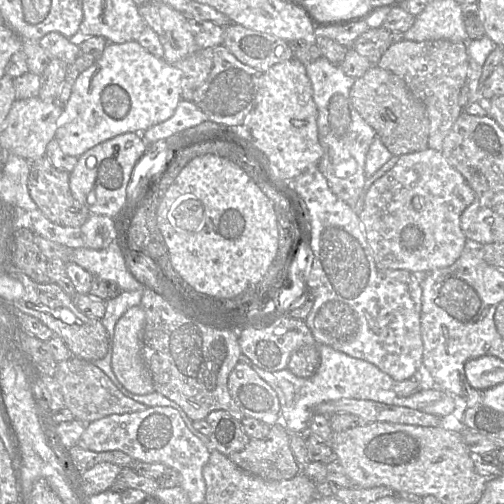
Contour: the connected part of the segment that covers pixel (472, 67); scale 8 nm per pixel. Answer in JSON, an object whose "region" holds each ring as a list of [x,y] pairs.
{"region":[[[488,36],[467,41],[467,54],[470,59],[468,67],[468,102],[475,103],[481,100],[480,76],[482,67],[488,55],[498,45]]]}

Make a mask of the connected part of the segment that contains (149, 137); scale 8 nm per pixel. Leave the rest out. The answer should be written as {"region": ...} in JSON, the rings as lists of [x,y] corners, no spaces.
{"region":[[[181,99],[175,113],[169,119],[148,128],[141,132],[141,135],[147,145],[153,144],[204,121],[207,121],[205,114],[193,101]]]}

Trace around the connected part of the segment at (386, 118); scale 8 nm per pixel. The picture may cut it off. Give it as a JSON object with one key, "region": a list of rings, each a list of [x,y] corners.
{"region":[[[372,65],[363,76],[355,79],[349,95],[353,107],[374,129],[376,136],[393,156],[428,148],[429,119],[425,106],[399,76]]]}

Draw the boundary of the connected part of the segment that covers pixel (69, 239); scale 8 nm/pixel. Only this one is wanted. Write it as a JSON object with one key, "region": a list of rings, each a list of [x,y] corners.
{"region":[[[39,209],[30,212],[31,229],[52,242],[69,248],[107,248],[116,238],[114,217],[91,214],[80,227],[62,227],[52,223]]]}

